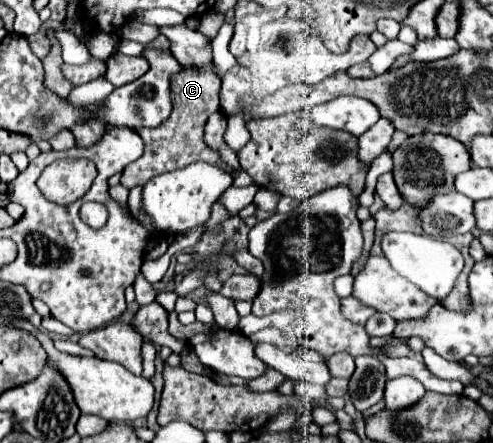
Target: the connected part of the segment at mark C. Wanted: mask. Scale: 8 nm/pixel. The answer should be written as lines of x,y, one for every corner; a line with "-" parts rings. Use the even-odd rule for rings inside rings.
207,65
205,69
195,69
195,67
183,67
179,73
171,77
171,101
173,101
173,111
167,121
163,121
159,127
153,129
139,129
141,139
145,141
145,153
129,163
123,173
121,173
121,185
127,189
133,187
143,187
153,175
161,175
167,171
183,169
195,161
203,163
213,163
231,173
231,167
223,163
221,155
213,151
203,135
205,135
205,123
211,113
219,111
219,89
221,89
221,77
215,73
215,65

